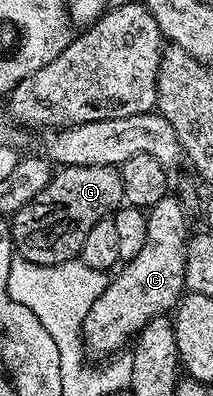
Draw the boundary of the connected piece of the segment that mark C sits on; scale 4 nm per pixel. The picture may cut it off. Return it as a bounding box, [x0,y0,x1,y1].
[81,195,191,354]

